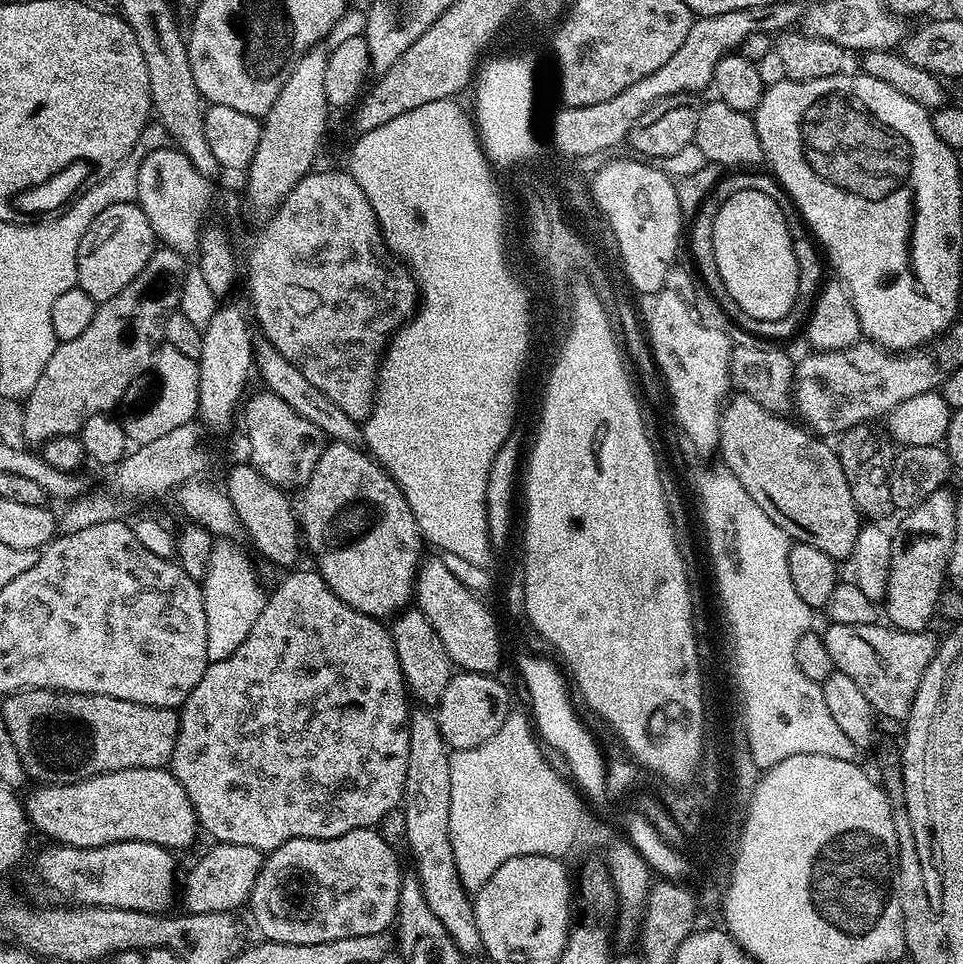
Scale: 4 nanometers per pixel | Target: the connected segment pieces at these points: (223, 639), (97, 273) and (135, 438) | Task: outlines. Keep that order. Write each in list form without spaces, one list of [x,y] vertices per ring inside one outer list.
[[[228,538],[213,543],[208,569],[204,572],[202,581],[209,661],[221,660],[234,654],[234,650],[238,650],[238,646],[246,642],[246,634],[250,634],[250,626],[258,622],[258,614],[262,614],[266,599],[266,588],[260,585],[260,580],[256,577],[256,568],[252,565],[251,558],[232,543],[236,542]]]
[[[139,203],[106,206],[98,218],[86,230],[78,246],[76,259],[76,283],[90,298],[97,302],[114,298],[118,290],[130,286],[134,278],[146,266],[157,247],[156,231],[150,226]]]
[[[161,343],[154,357],[155,372],[160,379],[160,393],[157,394],[156,401],[141,416],[132,416],[129,420],[123,421],[124,432],[128,435],[129,441],[136,446],[152,442],[183,424],[191,424],[198,416],[199,363],[174,350],[174,346]]]

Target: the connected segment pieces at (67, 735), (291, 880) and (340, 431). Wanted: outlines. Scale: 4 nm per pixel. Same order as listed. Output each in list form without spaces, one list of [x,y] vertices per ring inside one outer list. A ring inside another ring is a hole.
[[[25,688],[22,692],[14,692],[3,697],[4,707],[2,713],[5,716],[6,728],[10,732],[11,741],[18,750],[18,755],[24,767],[29,781],[37,785],[46,784],[77,784],[83,780],[89,780],[95,776],[101,776],[103,772],[117,772],[123,768],[162,768],[171,761],[172,751],[178,738],[180,729],[180,717],[170,708],[146,708],[143,704],[126,702],[122,698],[110,698],[102,694],[82,694],[81,692],[56,692],[53,688]]]
[[[375,827],[350,830],[338,838],[298,838],[267,853],[258,882],[250,897],[250,909],[264,940],[278,942],[334,942],[334,938],[358,938],[358,934],[388,932],[393,927],[400,893],[400,860],[376,833]]]
[[[260,338],[253,343],[252,358],[255,371],[258,376],[260,372],[261,378],[264,379],[263,387],[267,391],[278,394],[278,398],[282,398],[282,402],[286,402],[286,406],[290,406],[290,410],[294,410],[302,418],[306,418],[306,422],[314,422],[314,426],[318,426],[318,430],[322,430],[329,441],[341,440],[354,445],[361,443],[361,425],[354,418],[350,418],[350,414],[346,414],[346,410],[342,410],[342,406],[338,406],[338,402],[326,398],[326,394],[322,394],[322,390],[318,390],[318,386],[313,386],[302,374],[302,370],[298,370],[290,361],[282,358],[282,354],[278,354],[278,350],[269,340]]]

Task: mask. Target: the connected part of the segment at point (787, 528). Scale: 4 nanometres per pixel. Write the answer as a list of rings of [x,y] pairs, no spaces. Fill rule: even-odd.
[[[733,395],[720,413],[718,456],[789,538],[814,545],[831,560],[847,561],[856,551],[862,517],[850,498],[837,449],[807,427],[784,419],[788,418],[758,406],[748,396]]]

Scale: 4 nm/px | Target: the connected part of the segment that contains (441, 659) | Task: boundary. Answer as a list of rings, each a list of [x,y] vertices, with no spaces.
[[[412,606],[401,611],[391,621],[390,631],[400,673],[404,675],[404,683],[411,699],[420,700],[416,702],[424,706],[439,704],[442,694],[446,691],[446,686],[452,681],[454,665],[450,654],[446,654],[446,646],[442,646],[442,638],[434,634],[434,626],[426,622],[419,608]]]

